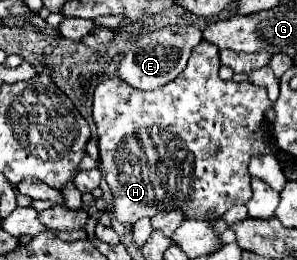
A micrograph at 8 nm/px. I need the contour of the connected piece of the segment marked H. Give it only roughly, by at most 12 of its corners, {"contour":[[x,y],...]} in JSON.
{"contour":[[202,41],[154,91],[94,91],[114,217],[214,221],[278,153],[266,89]]}

